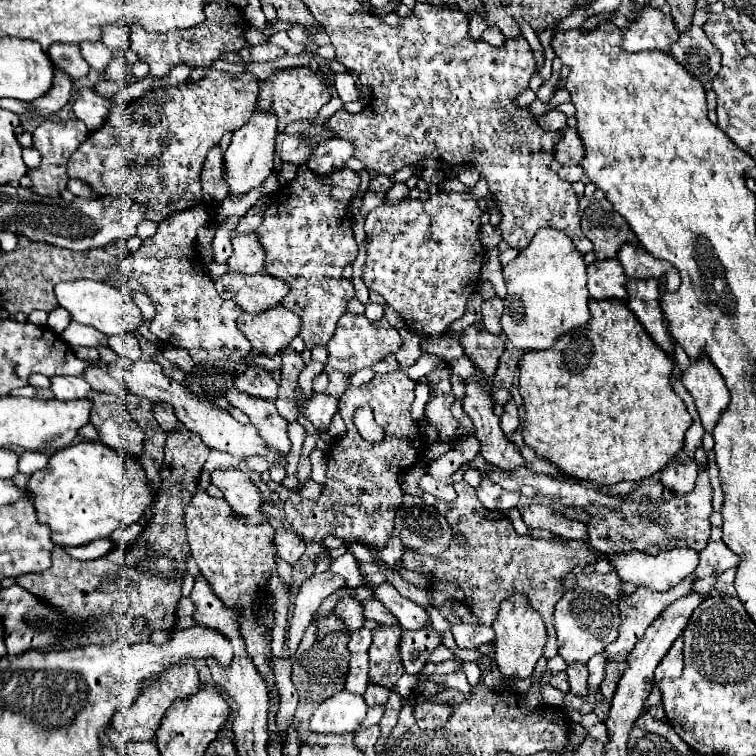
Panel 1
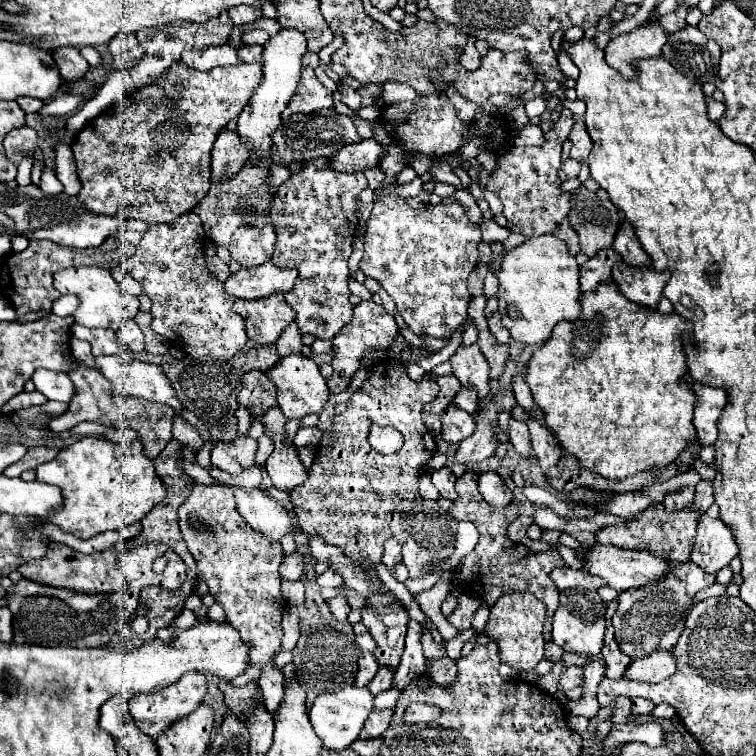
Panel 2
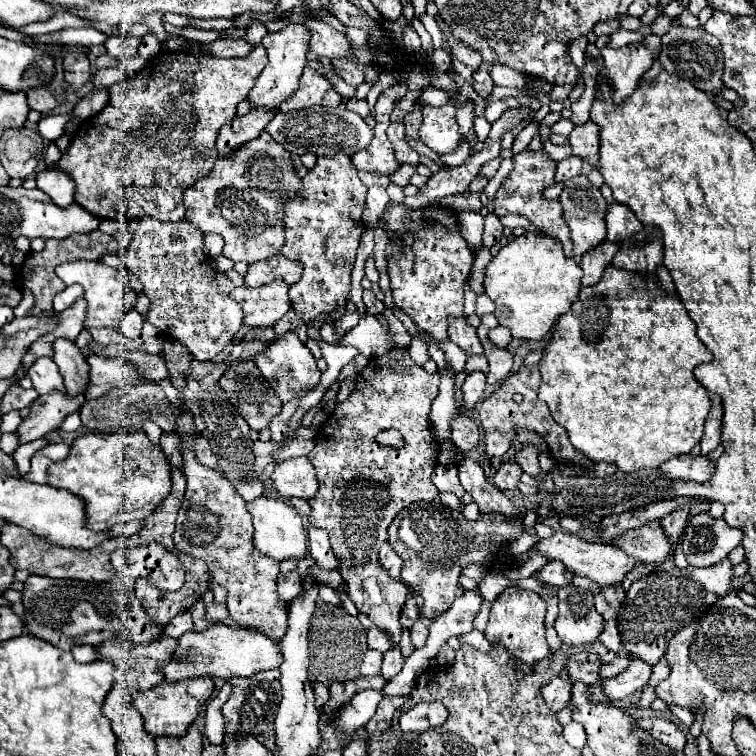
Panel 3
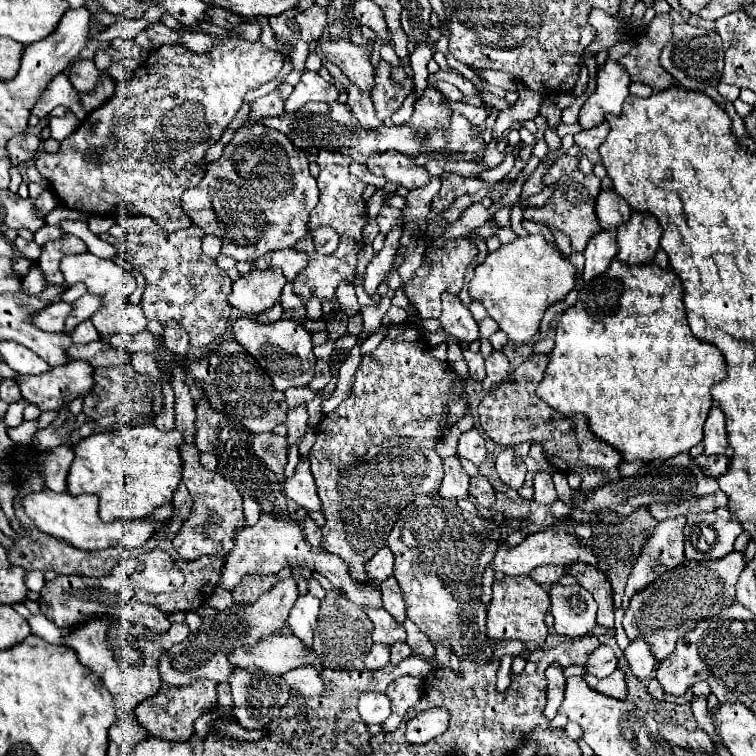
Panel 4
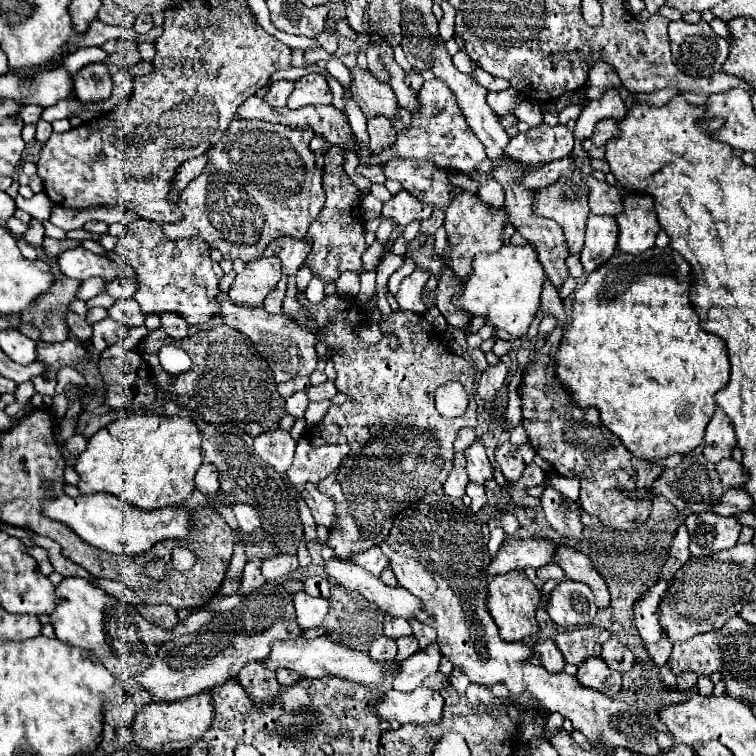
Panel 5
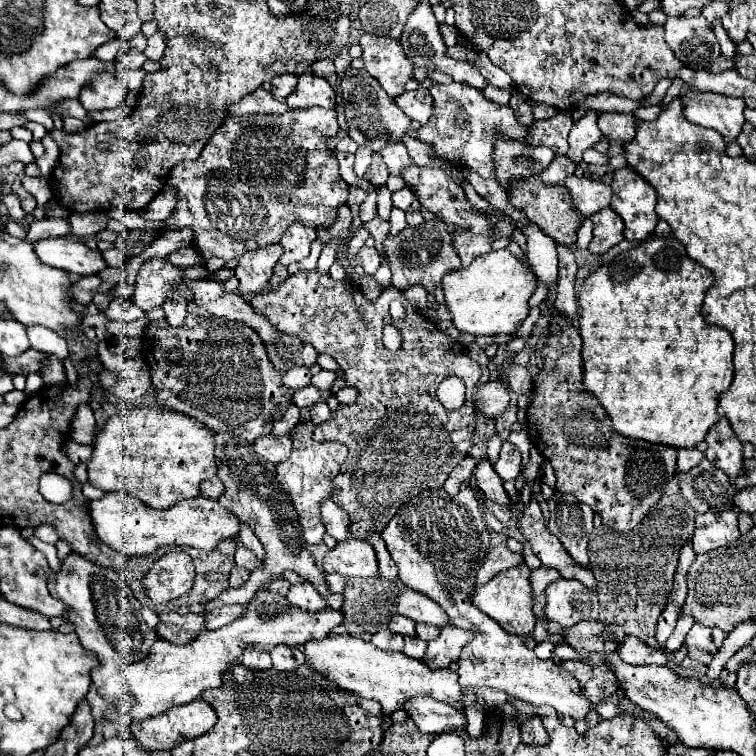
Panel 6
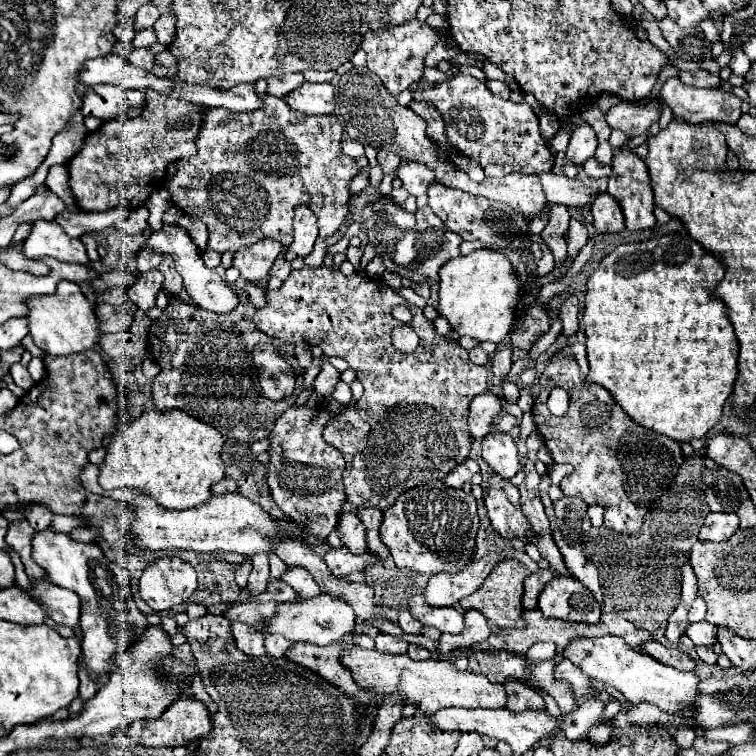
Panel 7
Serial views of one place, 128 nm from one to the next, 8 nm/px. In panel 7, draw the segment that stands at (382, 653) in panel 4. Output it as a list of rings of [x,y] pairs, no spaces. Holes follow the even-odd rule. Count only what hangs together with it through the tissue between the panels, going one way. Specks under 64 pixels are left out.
[[[380,632],[376,638],[376,650],[380,652],[396,652],[396,654],[406,654],[408,650],[408,642],[404,642],[402,638],[396,638],[396,636],[390,636],[386,632]]]

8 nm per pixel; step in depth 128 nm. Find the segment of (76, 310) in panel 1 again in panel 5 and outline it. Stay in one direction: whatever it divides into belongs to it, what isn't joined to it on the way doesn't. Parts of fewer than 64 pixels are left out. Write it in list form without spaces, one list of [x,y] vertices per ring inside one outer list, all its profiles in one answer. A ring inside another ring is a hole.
[[[82,246],[68,250],[68,252],[62,252],[58,266],[60,266],[60,272],[64,276],[76,278],[80,282],[88,280],[92,276],[100,276],[104,282],[124,278],[120,264],[116,264],[114,260],[110,260],[106,256],[98,256],[98,254],[82,248]],[[110,316],[96,322],[94,326],[94,336],[92,336],[92,344],[98,352],[104,352],[104,348],[120,342],[122,338],[126,338],[128,334],[128,328],[124,328],[122,324],[116,324]]]

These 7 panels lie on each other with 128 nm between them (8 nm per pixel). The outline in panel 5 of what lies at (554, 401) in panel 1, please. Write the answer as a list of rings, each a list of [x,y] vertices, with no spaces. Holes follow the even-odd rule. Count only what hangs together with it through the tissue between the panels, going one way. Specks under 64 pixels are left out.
[[[650,248],[644,254],[632,256],[632,254],[614,254],[612,260],[608,260],[604,266],[598,268],[598,272],[588,274],[586,282],[574,292],[574,300],[572,300],[572,318],[568,320],[566,328],[564,328],[564,338],[560,342],[560,348],[556,352],[556,378],[560,380],[560,384],[566,388],[566,392],[570,394],[570,400],[574,404],[578,404],[580,408],[596,408],[600,412],[600,422],[612,432],[616,434],[622,444],[638,458],[644,460],[656,460],[656,458],[668,458],[672,454],[690,454],[698,444],[702,444],[704,440],[704,430],[708,420],[712,418],[714,410],[716,410],[716,402],[714,402],[714,394],[718,390],[722,390],[728,384],[730,378],[730,362],[728,362],[728,352],[726,352],[726,344],[722,338],[714,336],[714,334],[706,334],[700,324],[698,324],[698,316],[696,310],[692,308],[690,300],[688,300],[688,288],[690,288],[690,266],[686,264],[686,260],[678,254],[672,252],[672,248]]]

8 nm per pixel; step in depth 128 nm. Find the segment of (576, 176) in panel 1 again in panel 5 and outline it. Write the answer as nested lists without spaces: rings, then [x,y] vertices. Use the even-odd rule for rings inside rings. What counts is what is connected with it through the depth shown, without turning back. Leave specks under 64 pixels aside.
[[[570,156],[562,158],[562,160],[554,160],[554,162],[548,162],[548,164],[542,164],[536,172],[524,176],[520,180],[522,186],[526,188],[544,188],[548,184],[554,184],[562,174],[566,172],[572,172],[576,166],[574,166],[574,160]]]

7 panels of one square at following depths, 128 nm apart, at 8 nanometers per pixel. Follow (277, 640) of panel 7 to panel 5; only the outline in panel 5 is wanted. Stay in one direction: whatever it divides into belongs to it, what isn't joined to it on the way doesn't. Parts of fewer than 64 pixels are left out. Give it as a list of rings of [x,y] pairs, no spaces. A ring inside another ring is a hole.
[[[280,670],[280,672],[276,672],[276,676],[278,676],[278,682],[282,684],[282,686],[294,686],[294,684],[298,684],[300,680],[302,680],[302,676],[300,674],[292,674],[292,672],[288,672],[288,670]]]

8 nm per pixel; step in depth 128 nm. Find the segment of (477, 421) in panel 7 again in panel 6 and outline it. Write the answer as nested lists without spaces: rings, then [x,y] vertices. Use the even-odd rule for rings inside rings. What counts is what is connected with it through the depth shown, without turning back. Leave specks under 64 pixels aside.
[[[490,380],[486,384],[480,384],[476,390],[476,408],[486,416],[486,418],[498,418],[510,402],[510,394],[506,384],[498,380]]]

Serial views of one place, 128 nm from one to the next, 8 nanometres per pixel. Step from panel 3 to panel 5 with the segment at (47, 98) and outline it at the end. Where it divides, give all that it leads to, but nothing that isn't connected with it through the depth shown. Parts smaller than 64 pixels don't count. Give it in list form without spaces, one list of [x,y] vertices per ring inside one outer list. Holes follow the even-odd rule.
[[[80,48],[78,52],[68,54],[66,60],[62,60],[62,66],[66,72],[76,74],[80,68],[94,62],[104,62],[104,60],[106,60],[106,52],[102,48]],[[32,104],[32,106],[24,106],[24,110],[20,112],[20,118],[26,122],[26,124],[36,124],[38,120],[40,120],[40,114],[42,114],[42,108],[40,106],[36,106],[36,104]]]

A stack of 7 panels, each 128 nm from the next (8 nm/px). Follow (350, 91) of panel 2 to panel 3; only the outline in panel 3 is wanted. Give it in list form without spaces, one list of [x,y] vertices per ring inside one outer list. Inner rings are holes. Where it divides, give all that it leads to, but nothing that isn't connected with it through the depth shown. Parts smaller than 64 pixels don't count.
[[[352,98],[352,100],[348,100],[348,102],[346,102],[346,106],[348,106],[348,110],[352,110],[352,112],[360,114],[362,118],[366,118],[366,116],[370,114],[370,108],[368,108],[368,102],[366,102],[366,100]]]

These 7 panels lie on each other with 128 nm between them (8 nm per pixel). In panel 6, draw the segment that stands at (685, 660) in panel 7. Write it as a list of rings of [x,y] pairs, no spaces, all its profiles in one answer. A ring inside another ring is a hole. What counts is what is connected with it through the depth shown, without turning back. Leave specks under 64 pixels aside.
[[[626,636],[618,644],[618,654],[622,656],[622,662],[628,664],[658,664],[658,666],[668,664],[668,654],[664,650],[646,646],[634,636]]]

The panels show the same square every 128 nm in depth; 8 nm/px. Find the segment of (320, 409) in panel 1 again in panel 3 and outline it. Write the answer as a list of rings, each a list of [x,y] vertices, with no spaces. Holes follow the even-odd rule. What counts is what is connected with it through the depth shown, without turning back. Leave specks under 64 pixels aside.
[[[290,332],[286,334],[282,340],[276,340],[264,354],[260,354],[256,360],[256,366],[260,368],[260,372],[264,374],[264,378],[270,382],[272,390],[276,392],[276,396],[282,402],[290,402],[294,398],[300,398],[304,394],[308,394],[310,390],[314,390],[320,384],[320,370],[316,366],[314,356],[310,354],[310,350],[300,342],[300,338]]]

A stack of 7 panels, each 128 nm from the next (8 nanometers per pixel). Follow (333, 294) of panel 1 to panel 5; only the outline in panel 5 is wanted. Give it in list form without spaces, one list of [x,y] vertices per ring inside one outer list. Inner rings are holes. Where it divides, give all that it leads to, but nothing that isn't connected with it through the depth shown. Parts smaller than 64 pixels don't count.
[[[330,146],[324,152],[324,176],[322,176],[326,202],[308,230],[308,240],[312,240],[312,252],[306,258],[306,266],[314,276],[320,276],[324,282],[334,282],[346,270],[360,272],[362,270],[362,252],[366,250],[364,242],[364,218],[360,214],[360,190],[344,172],[344,152],[336,146]]]

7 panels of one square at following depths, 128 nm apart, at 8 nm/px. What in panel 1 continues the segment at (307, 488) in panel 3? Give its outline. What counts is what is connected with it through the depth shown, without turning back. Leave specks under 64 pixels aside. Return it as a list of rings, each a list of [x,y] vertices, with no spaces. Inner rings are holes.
[[[230,388],[230,404],[244,410],[244,414],[250,418],[250,424],[254,424],[260,432],[260,436],[264,438],[264,442],[282,452],[284,460],[282,464],[278,464],[276,468],[270,468],[270,476],[274,482],[282,482],[286,476],[284,464],[286,464],[286,456],[290,450],[290,440],[286,436],[286,426],[288,422],[278,414],[276,406],[272,400],[262,400],[262,398],[254,398],[246,392],[240,392],[236,388]]]

